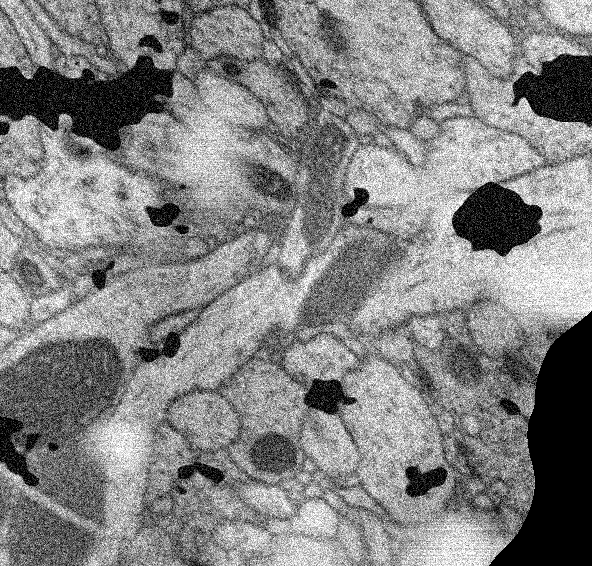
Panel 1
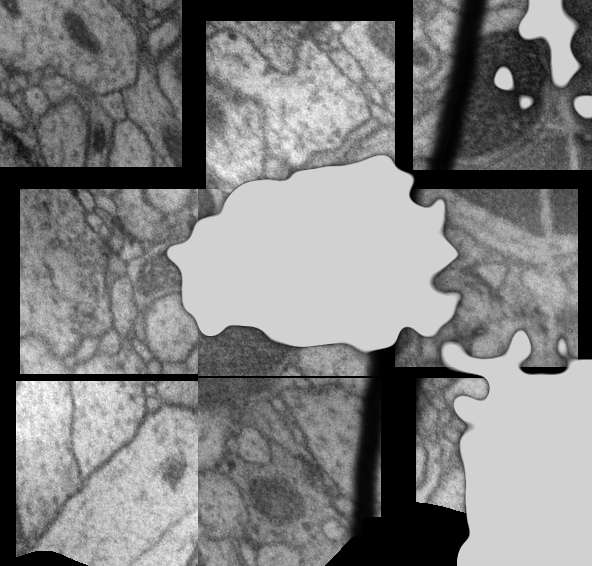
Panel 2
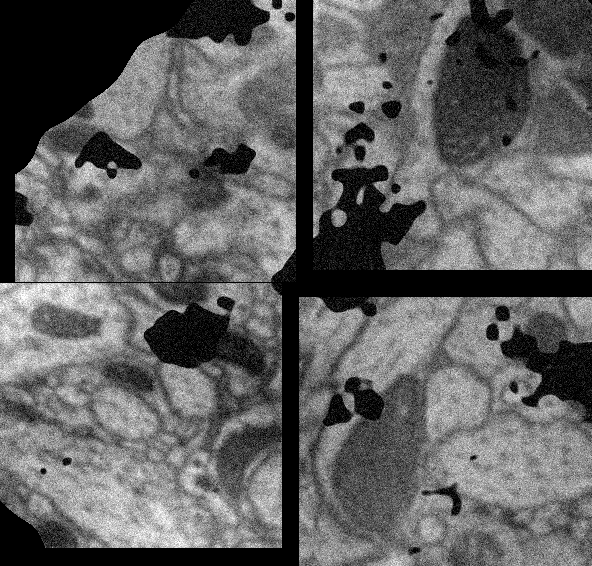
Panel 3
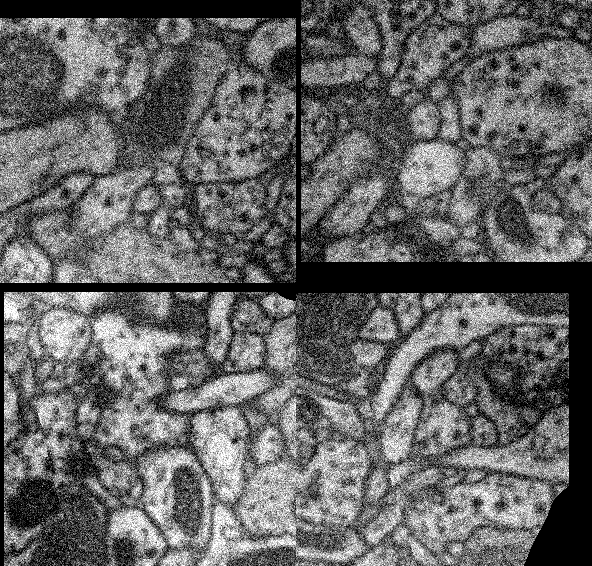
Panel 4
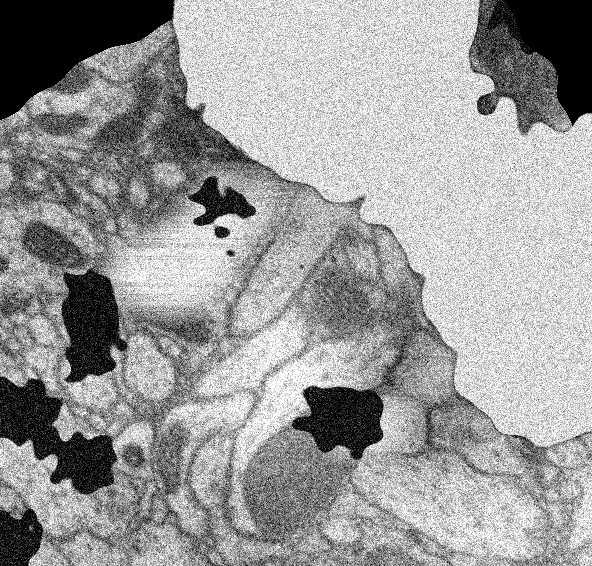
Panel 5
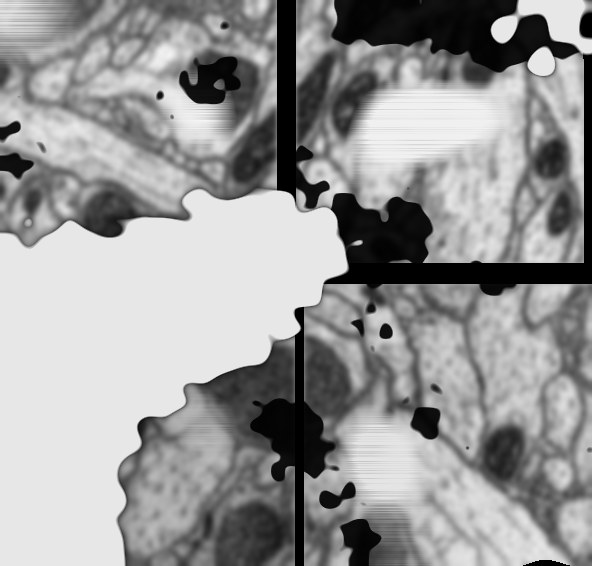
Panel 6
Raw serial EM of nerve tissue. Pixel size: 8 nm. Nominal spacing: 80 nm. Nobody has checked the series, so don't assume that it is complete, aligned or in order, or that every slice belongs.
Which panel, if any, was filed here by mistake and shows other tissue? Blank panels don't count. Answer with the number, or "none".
4

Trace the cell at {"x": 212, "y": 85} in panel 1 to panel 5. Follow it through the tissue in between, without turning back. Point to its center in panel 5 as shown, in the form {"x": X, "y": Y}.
{"x": 146, "y": 371}

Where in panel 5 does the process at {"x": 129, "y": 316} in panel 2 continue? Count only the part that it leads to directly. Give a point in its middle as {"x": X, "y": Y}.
{"x": 132, "y": 450}

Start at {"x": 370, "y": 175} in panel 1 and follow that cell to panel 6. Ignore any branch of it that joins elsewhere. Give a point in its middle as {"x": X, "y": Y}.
{"x": 329, "y": 308}

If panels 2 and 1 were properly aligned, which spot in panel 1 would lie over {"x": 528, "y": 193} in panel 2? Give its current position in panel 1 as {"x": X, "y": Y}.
{"x": 74, "y": 499}

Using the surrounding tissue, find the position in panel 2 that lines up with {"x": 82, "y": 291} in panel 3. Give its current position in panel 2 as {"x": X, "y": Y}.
{"x": 114, "y": 19}

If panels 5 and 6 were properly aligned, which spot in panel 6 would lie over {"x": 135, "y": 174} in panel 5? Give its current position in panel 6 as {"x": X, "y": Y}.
{"x": 223, "y": 16}

